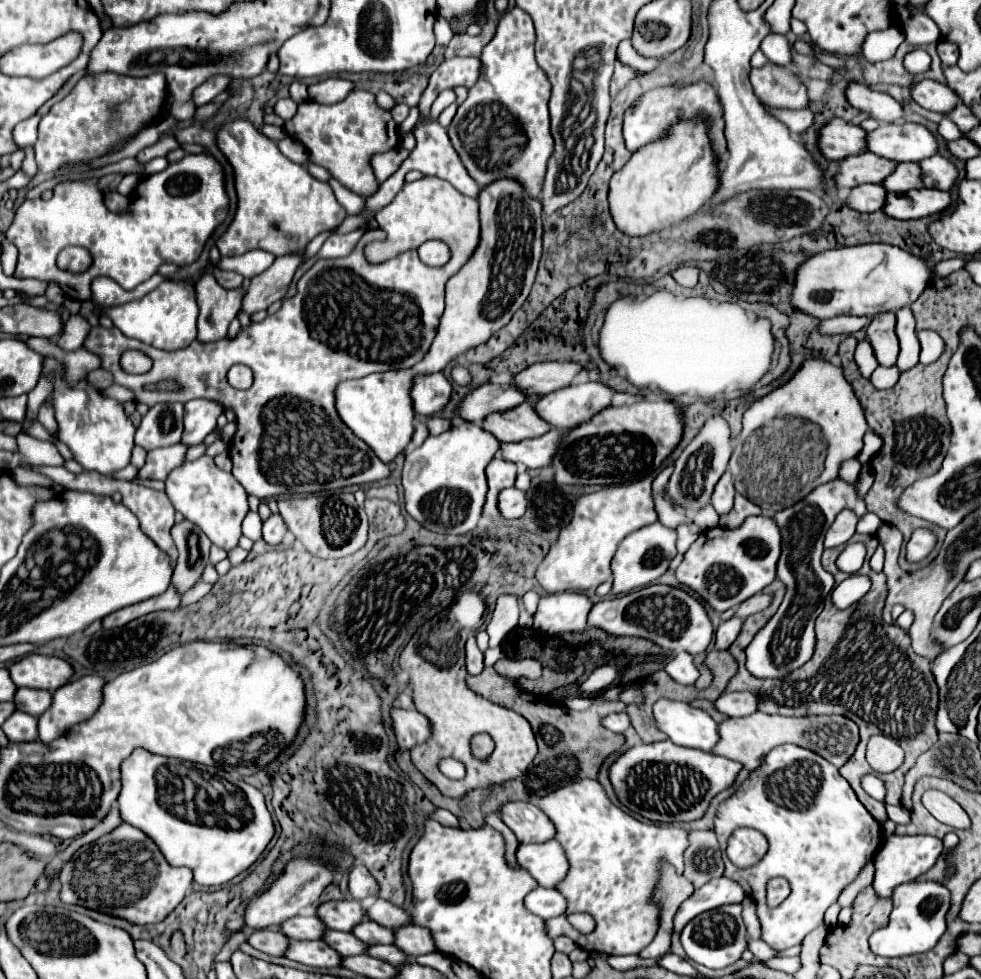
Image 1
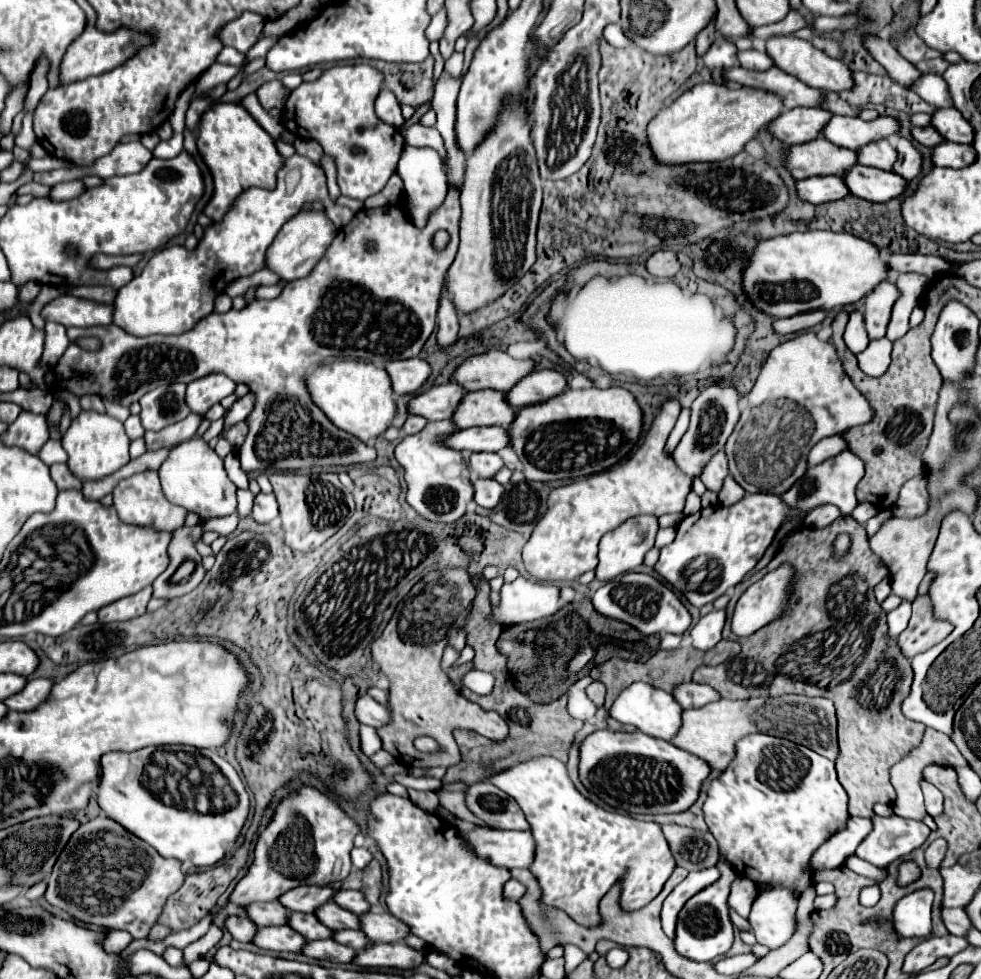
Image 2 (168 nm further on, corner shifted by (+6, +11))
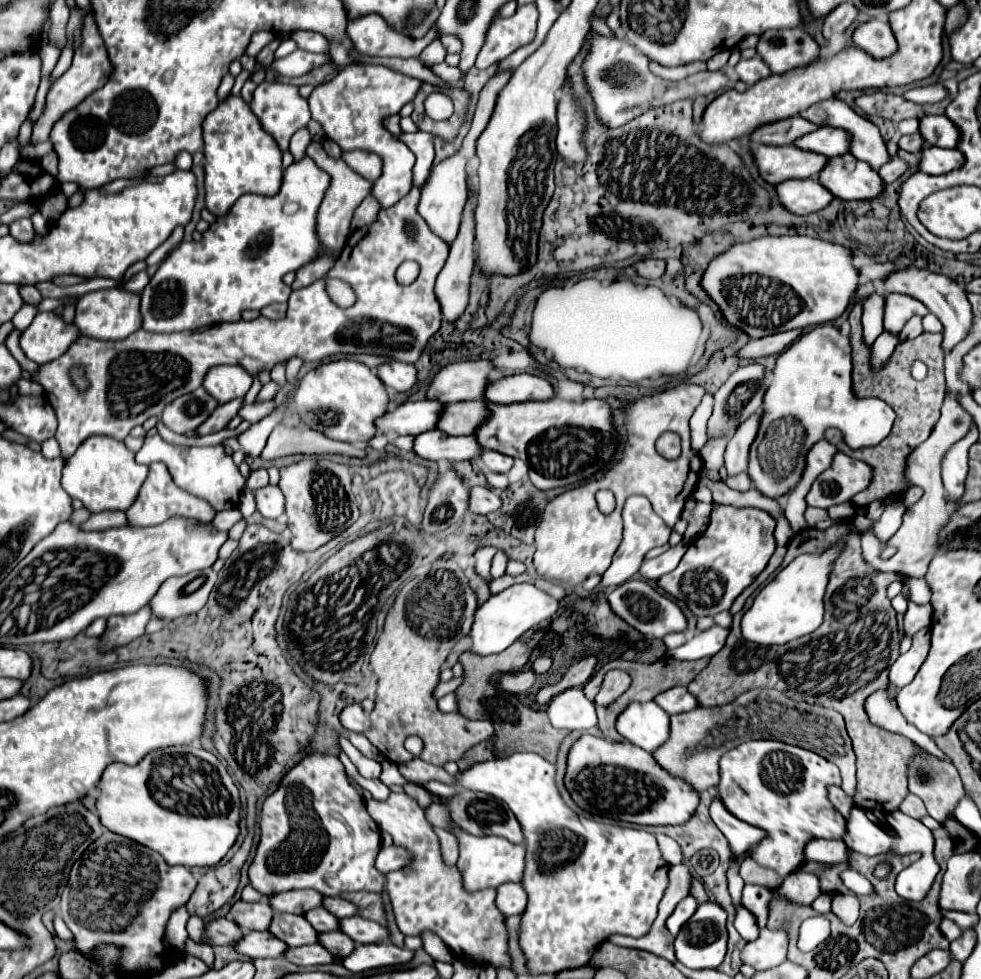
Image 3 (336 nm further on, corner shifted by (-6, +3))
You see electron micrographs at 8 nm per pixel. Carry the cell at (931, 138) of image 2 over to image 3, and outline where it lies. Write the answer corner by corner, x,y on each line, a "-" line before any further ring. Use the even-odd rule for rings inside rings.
912,134
912,136
900,136
900,140
898,140
898,148
906,150
906,152
918,154
922,146
924,146
924,140
922,140
922,136
918,136
918,134

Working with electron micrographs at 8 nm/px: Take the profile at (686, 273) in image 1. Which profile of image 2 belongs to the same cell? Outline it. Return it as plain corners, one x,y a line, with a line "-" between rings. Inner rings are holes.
654,252
646,260
646,268
652,276
658,278
674,278
680,270
680,262
676,258
676,252

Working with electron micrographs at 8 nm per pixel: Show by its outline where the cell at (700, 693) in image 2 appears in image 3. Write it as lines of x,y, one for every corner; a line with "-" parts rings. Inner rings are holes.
676,686
666,692
660,692
654,698
654,702
668,714
682,714
682,712
694,710
698,706
694,696
690,696
690,692
684,686

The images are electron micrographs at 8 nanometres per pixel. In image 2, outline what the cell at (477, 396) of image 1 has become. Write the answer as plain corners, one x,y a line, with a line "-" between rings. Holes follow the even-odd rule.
456,382
434,386
434,388
418,394
416,398
412,398
410,414
420,414
420,416
428,418
430,422
444,420
454,414
454,410
458,408
458,404
462,402
464,396
466,396
466,388

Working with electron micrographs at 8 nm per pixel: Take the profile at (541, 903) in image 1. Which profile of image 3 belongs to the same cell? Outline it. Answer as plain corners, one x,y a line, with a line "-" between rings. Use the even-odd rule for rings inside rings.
500,884
496,888
496,908
504,916
522,914
526,908
526,894
520,884

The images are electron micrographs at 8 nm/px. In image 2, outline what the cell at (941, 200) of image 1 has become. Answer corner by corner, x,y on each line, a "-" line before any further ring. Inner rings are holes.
862,164
852,168
844,178
846,184
850,184
850,194
868,202
890,202
908,190
908,182
896,172
882,172

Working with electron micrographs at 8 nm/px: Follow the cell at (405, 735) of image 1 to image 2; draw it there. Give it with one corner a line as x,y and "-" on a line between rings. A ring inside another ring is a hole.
360,696
358,702
356,702
356,718
362,722
362,724
378,724
376,728
382,728
384,724
390,722
390,708
386,708
386,704
380,704
376,702
372,696

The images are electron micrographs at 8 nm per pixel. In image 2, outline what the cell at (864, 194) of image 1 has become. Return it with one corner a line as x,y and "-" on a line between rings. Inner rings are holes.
812,176
806,180
798,180
796,186
798,186
800,198
812,204
834,202
850,194
846,180
842,176
820,176
820,178

